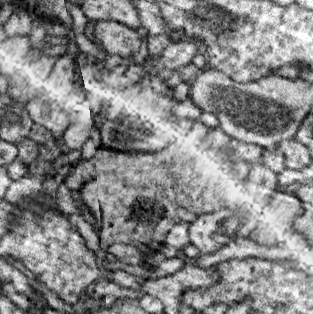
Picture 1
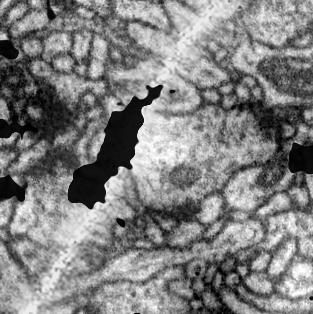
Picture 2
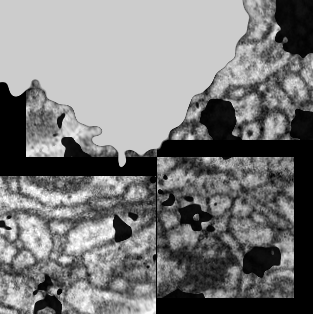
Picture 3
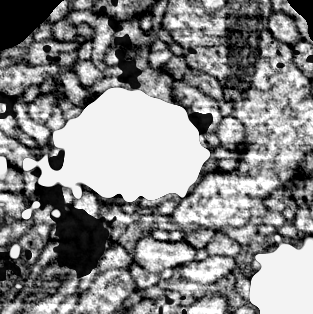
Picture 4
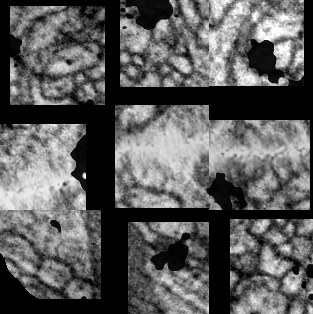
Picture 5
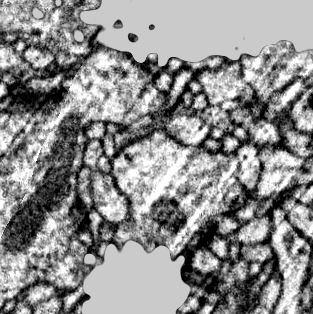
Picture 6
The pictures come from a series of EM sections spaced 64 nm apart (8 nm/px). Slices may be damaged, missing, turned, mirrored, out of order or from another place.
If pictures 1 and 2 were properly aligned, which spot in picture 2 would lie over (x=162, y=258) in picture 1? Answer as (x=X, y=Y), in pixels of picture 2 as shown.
(x=200, y=219)

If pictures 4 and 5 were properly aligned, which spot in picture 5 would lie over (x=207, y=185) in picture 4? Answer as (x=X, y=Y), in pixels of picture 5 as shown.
(x=63, y=158)

